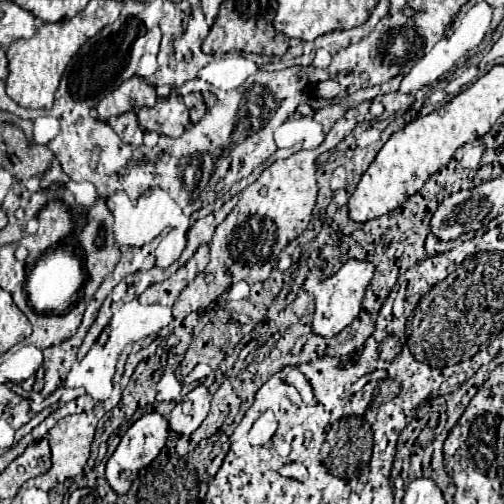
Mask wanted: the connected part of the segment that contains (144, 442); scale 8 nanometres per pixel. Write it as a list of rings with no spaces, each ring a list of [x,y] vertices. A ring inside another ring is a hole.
[[[151,412],[151,414],[145,414],[141,416],[127,432],[125,436],[121,438],[117,450],[113,452],[113,456],[107,460],[107,470],[105,470],[105,476],[107,476],[107,482],[109,486],[117,492],[117,494],[125,494],[131,486],[131,482],[135,480],[137,472],[145,466],[149,466],[157,454],[161,452],[161,448],[167,444],[167,438],[169,438],[169,422],[165,416],[157,414],[157,412]]]

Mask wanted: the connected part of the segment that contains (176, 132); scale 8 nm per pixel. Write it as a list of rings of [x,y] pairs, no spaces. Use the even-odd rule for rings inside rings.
[[[179,96],[161,98],[153,108],[141,108],[137,112],[137,118],[141,130],[157,132],[171,138],[179,138],[191,126],[189,112]]]

